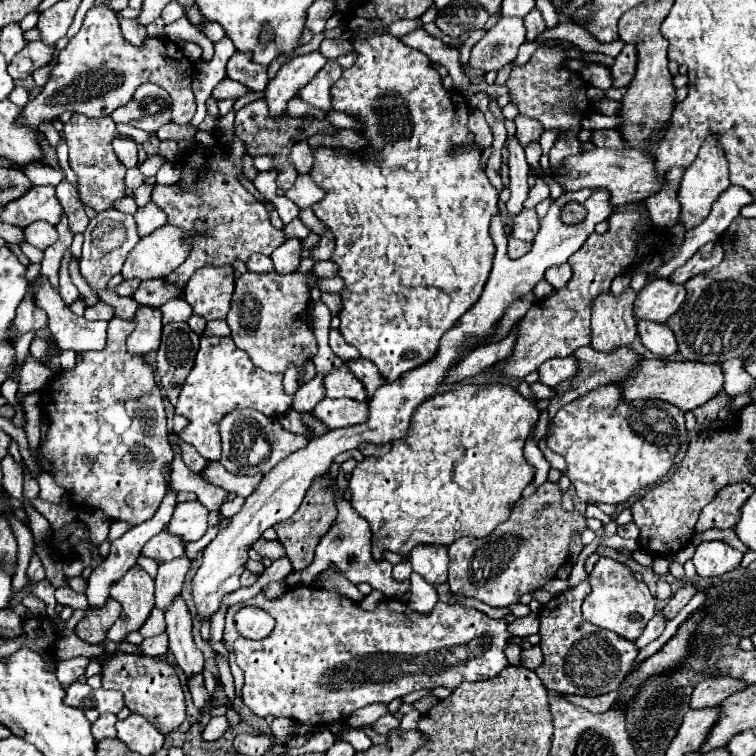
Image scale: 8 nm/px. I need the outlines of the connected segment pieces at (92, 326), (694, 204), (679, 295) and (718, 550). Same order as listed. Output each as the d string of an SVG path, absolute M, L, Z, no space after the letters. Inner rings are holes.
M29 264L25 270L25 278L29 282L29 288L33 290L33 300L35 304L47 312L47 326L51 330L51 336L55 338L59 350L75 350L75 352L83 352L83 350L103 350L105 348L105 340L107 340L107 322L89 322L85 318L75 316L69 306L61 300L59 292L49 284L49 280L45 276L39 274L39 264Z
M709 136L709 140L705 140L705 144L699 150L697 160L685 170L681 184L679 184L679 204L681 204L681 224L685 226L685 230L691 230L695 226L699 226L705 216L709 214L713 202L725 192L725 188L729 186L729 164L725 154L721 152L721 148L717 148L717 142L713 140L713 136Z
M653 280L637 294L637 318L651 322L667 322L685 300L685 286L671 280Z
M701 542L693 554L693 564L699 576L717 578L725 572L739 568L743 554L729 546L727 542Z

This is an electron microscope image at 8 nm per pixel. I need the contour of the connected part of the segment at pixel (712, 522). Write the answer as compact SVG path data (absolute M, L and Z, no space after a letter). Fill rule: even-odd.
M727 484L721 488L721 492L701 510L695 530L703 532L709 528L731 528L737 524L737 512L753 490L755 488L751 484Z

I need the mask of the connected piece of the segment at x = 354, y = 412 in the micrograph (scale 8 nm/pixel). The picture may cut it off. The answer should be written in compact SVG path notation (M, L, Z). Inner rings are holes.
M323 398L309 414L327 428L343 428L365 420L365 404L349 398Z

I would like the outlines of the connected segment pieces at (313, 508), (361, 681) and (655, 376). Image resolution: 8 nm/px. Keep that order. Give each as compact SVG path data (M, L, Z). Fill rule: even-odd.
M319 476L313 482L313 486L307 490L307 494L305 494L301 506L297 508L297 512L289 520L283 520L283 522L273 526L275 532L277 532L277 538L285 546L285 552L287 552L295 570L305 570L307 566L311 566L315 546L319 544L321 536L325 536L325 532L333 526L335 518L337 518L337 510L333 508L331 480L329 480L329 476Z
M293 586L275 600L269 600L263 590L247 600L245 604L255 604L275 618L275 630L267 638L255 642L241 638L233 624L233 614L239 606L231 606L225 616L225 644L233 648L235 662L245 674L245 686L241 698L245 706L259 718L289 718L299 724L313 726L329 726L333 722L347 720L351 712L373 704L385 702L405 696L413 690L447 686L455 690L463 682L481 682L497 676L505 666L509 666L503 648L509 640L509 632L505 630L505 620L489 618L487 614L461 606L437 602L437 606L429 614L421 614L411 610L401 600L383 600L375 610L367 612L359 606L359 602L343 596L339 590L315 588L315 586ZM401 660L401 672L393 678L387 678L389 668L397 668Z
M645 360L641 368L637 368L637 376L629 380L621 380L623 396L625 400L637 400L637 398L657 398L665 400L683 412L691 412L711 398L715 398L719 392L723 392L723 370L719 364L703 364L703 362L677 362L677 360Z

